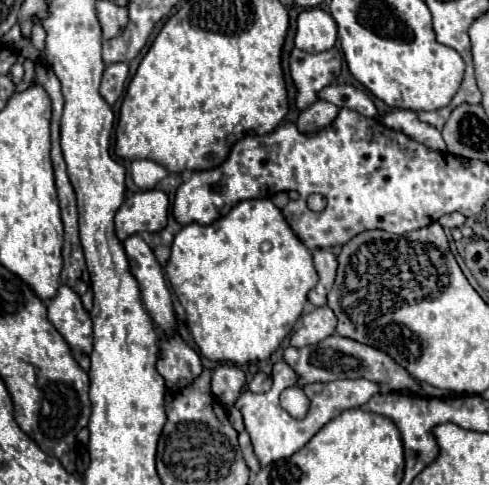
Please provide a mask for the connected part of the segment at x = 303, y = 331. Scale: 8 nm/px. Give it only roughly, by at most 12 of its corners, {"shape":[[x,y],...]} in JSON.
{"shape":[[329,306],[303,314],[291,346],[309,346],[335,334]]}

